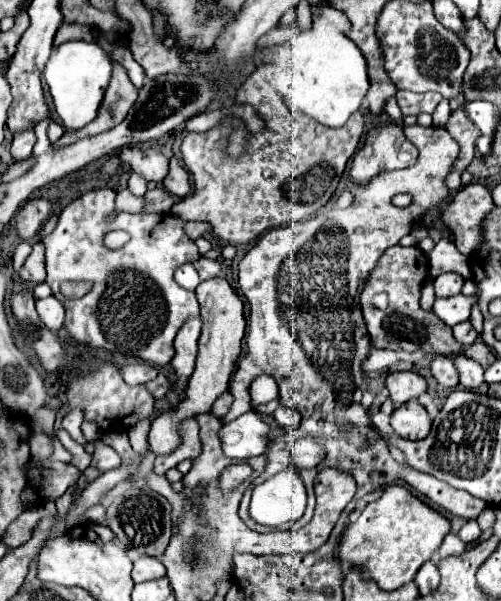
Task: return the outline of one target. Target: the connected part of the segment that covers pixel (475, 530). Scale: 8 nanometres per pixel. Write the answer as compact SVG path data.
M468 520L468 522L462 526L462 530L458 532L458 536L460 536L466 544L472 542L472 540L478 540L480 534L482 534L482 530L480 530L480 526L478 526L476 520Z

